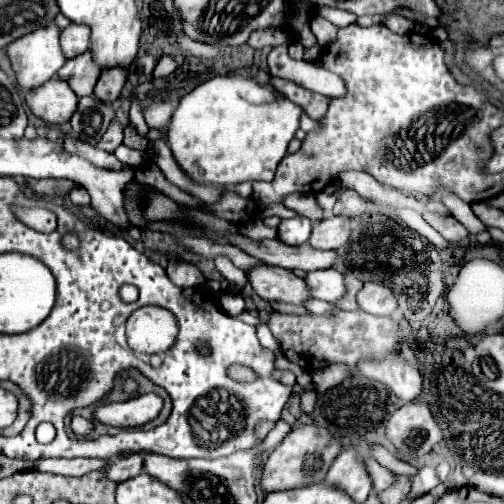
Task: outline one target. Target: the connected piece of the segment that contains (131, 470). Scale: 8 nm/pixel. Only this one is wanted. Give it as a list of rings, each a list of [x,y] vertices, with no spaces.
[[[140,453],[124,455],[124,457],[118,457],[118,459],[110,461],[104,467],[104,475],[108,475],[110,481],[120,483],[120,481],[126,481],[126,479],[142,473],[142,465],[144,465],[144,455],[140,455]]]

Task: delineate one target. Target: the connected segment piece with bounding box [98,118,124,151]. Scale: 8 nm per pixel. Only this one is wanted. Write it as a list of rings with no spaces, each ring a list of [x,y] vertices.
[[[116,118],[108,127],[108,131],[104,133],[104,137],[98,141],[98,147],[104,151],[114,151],[120,143],[123,142],[123,128]]]

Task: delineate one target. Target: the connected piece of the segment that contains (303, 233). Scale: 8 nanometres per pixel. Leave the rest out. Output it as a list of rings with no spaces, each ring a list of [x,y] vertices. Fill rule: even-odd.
[[[306,217],[284,219],[278,227],[278,239],[286,245],[304,245],[310,241],[312,221]]]

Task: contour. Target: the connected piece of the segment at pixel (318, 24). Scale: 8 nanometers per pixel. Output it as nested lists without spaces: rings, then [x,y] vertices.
[[[319,15],[310,21],[310,27],[312,27],[312,33],[316,35],[318,45],[322,48],[327,47],[336,39],[339,30],[338,27]]]

